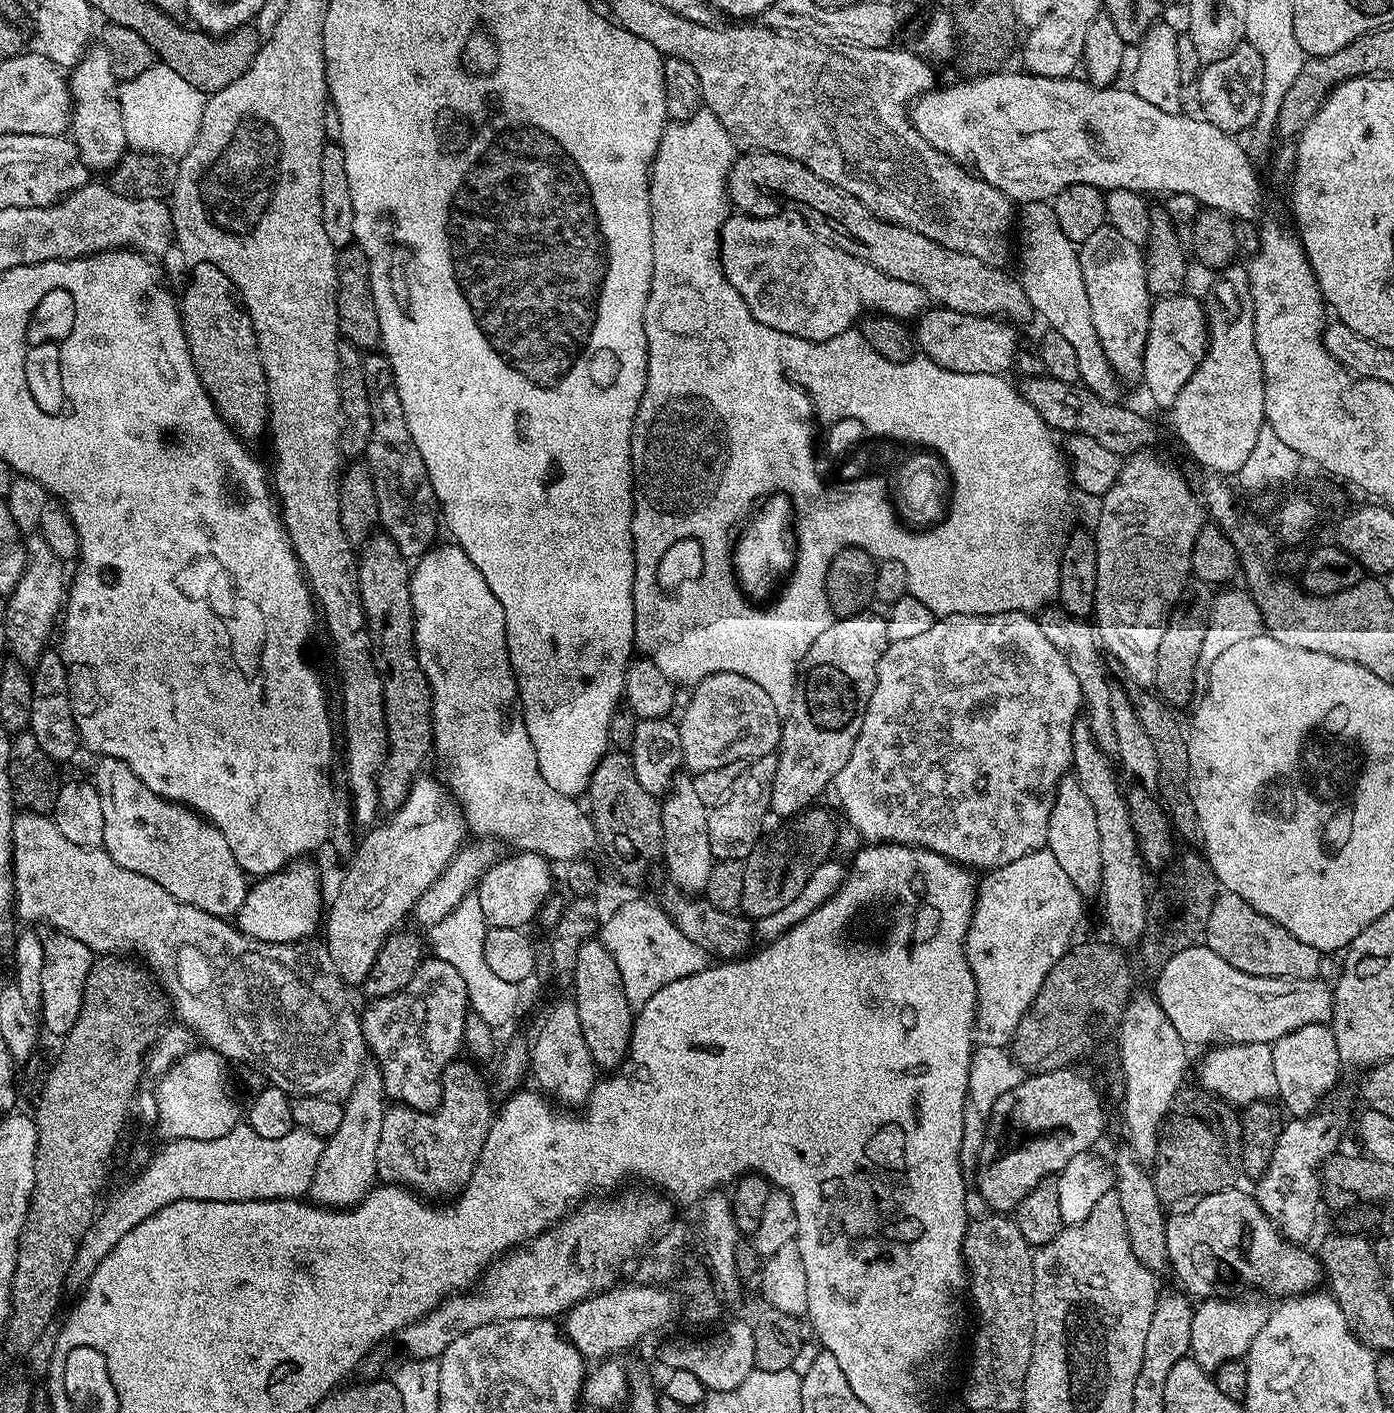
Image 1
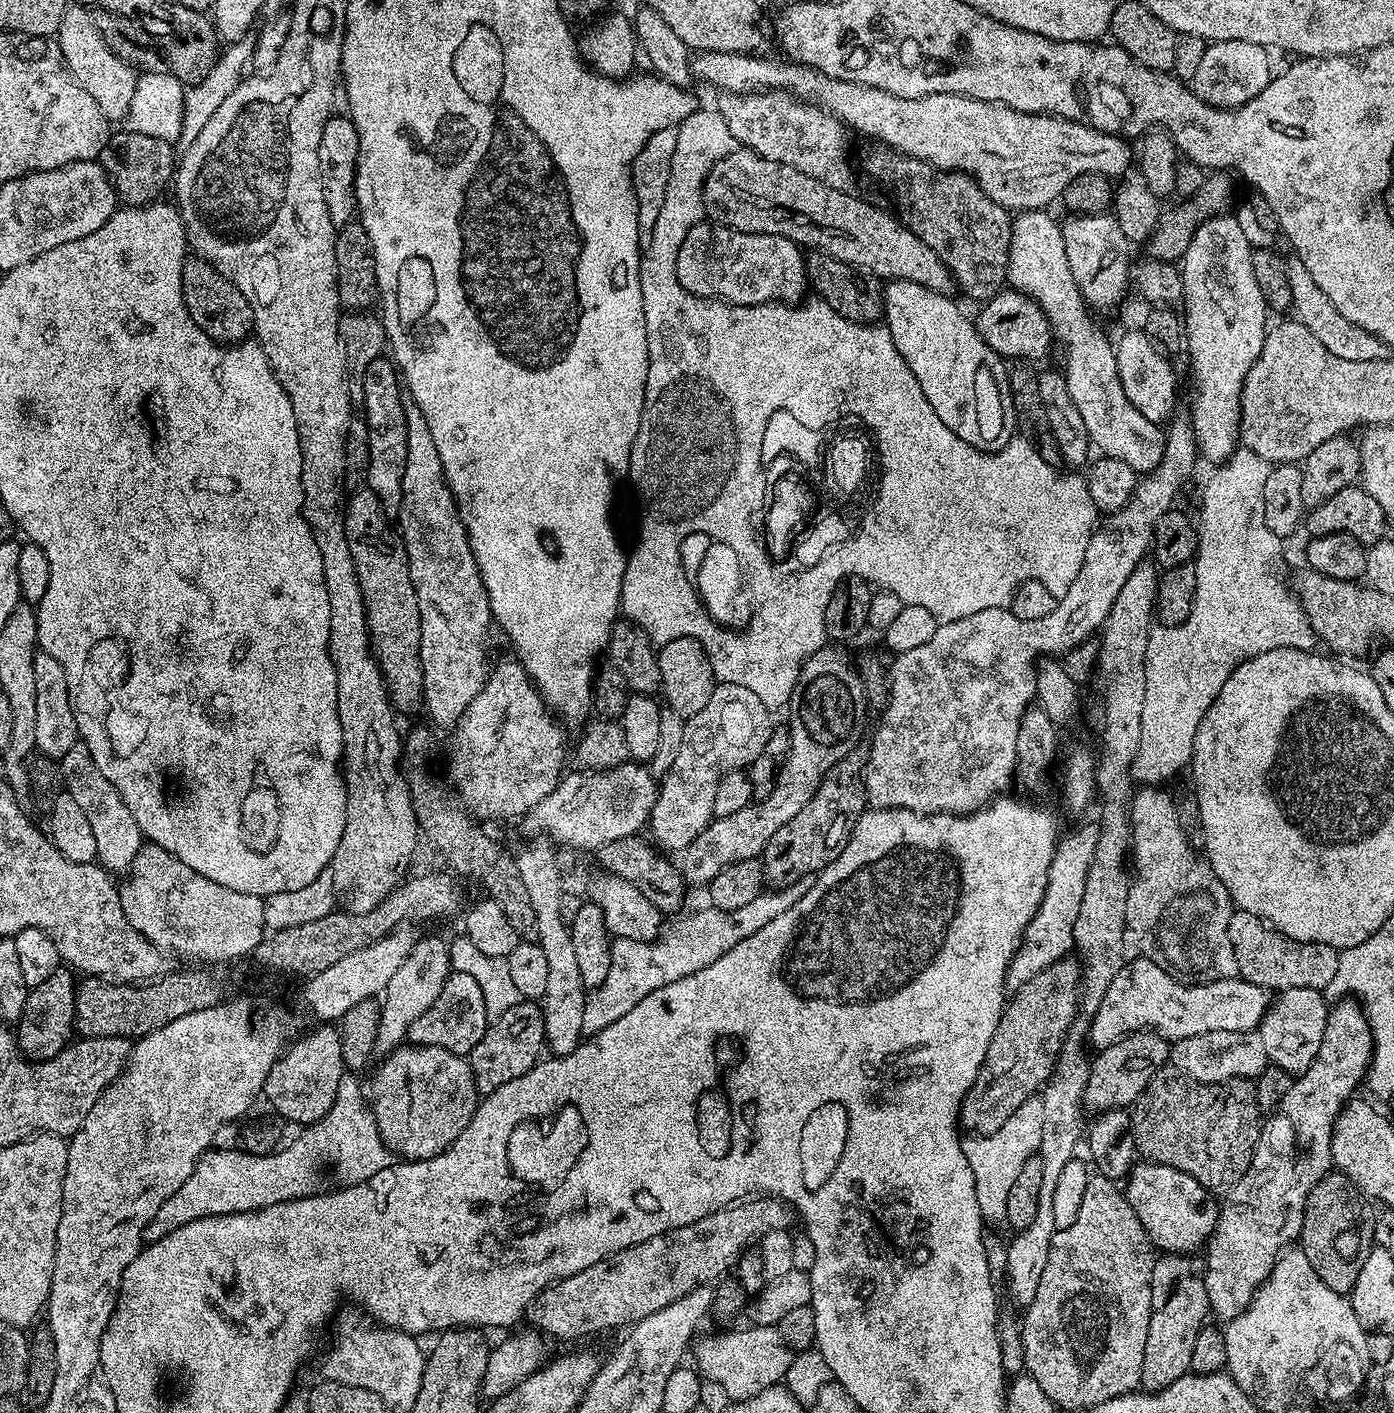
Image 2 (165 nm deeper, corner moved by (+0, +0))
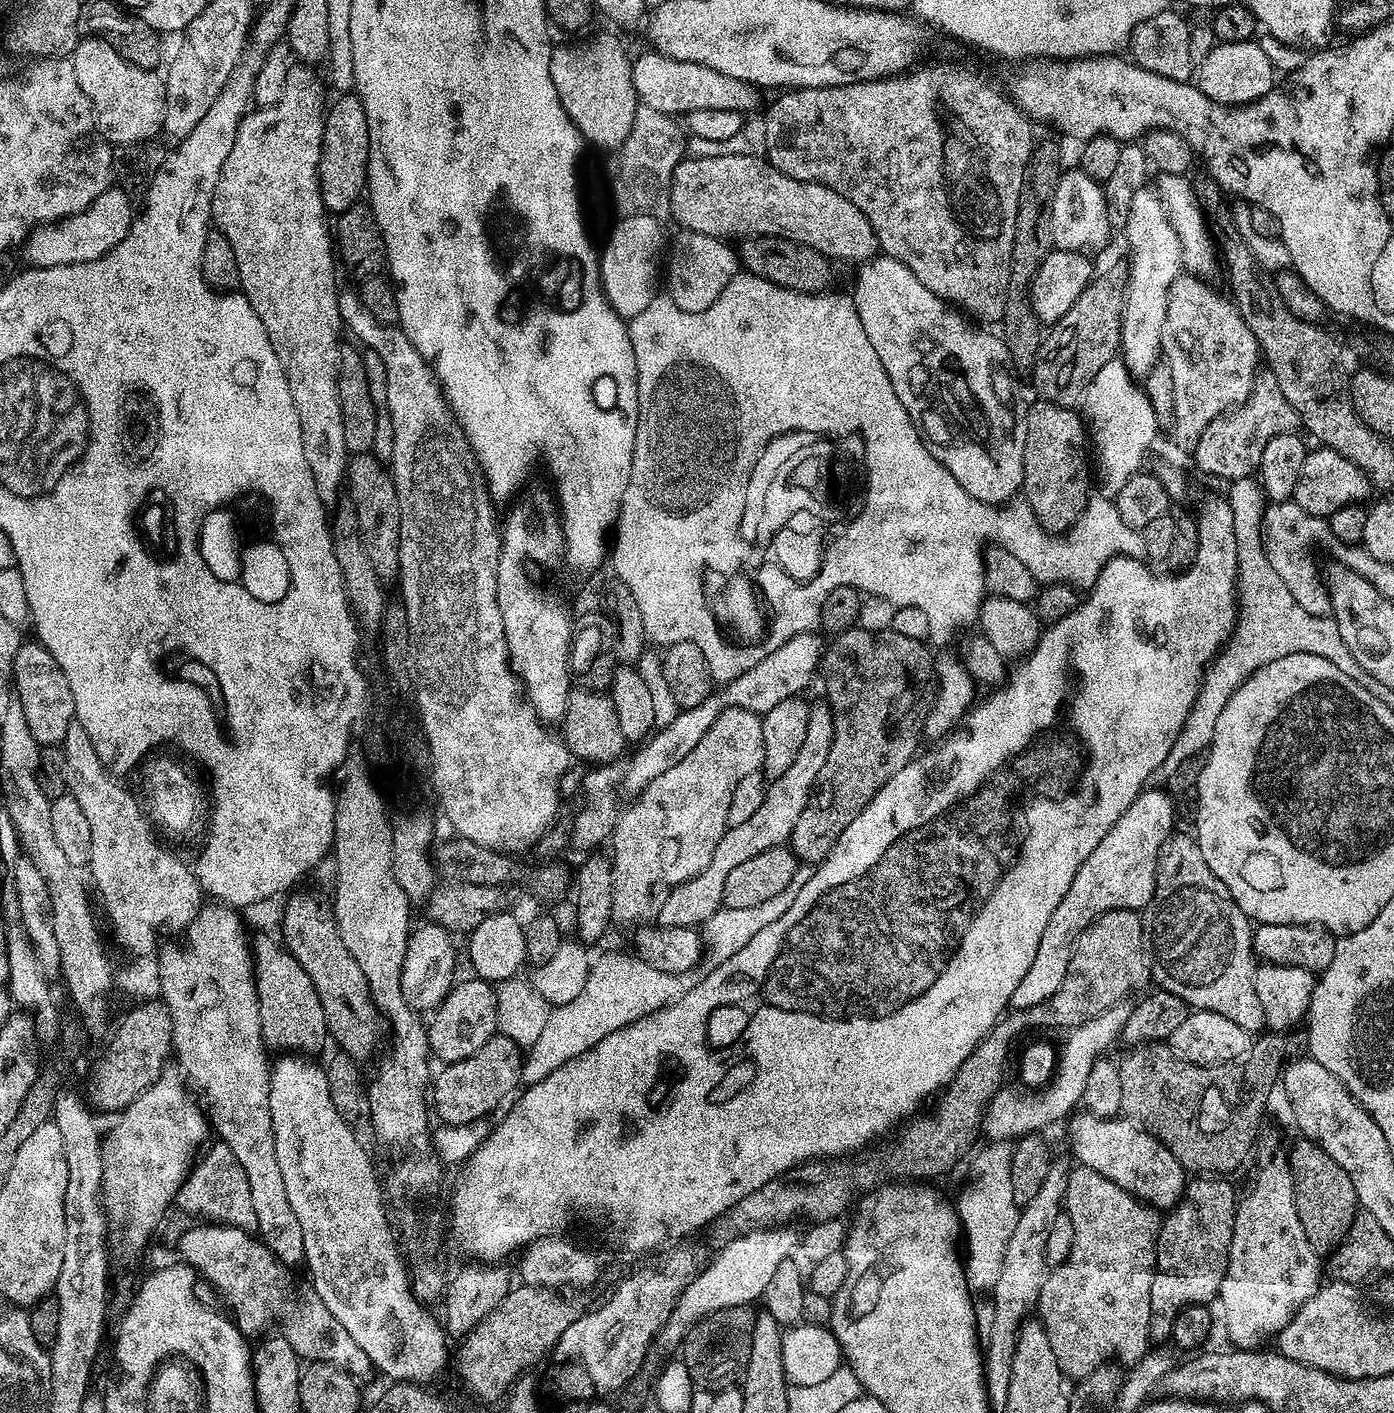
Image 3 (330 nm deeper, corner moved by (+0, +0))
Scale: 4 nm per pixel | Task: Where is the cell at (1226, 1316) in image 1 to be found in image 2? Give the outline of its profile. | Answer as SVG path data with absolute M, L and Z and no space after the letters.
M1352 998L1335 1001L1328 1013L1328 1025L1322 1034L1322 1046L1316 1059L1306 1071L1293 1079L1290 1090L1286 1090L1282 1100L1261 1123L1260 1137L1252 1151L1250 1166L1239 1182L1227 1189L1225 1196L1228 1197L1220 1204L1216 1228L1208 1237L1204 1281L1211 1315L1217 1316L1220 1322L1233 1320L1245 1312L1285 1249L1299 1241L1310 1190L1314 1190L1314 1186L1318 1186L1318 1182L1333 1167L1331 1140L1335 1122L1345 1104L1357 1095L1356 1087L1365 1083L1371 1063L1372 1031L1368 1028L1363 1007Z

